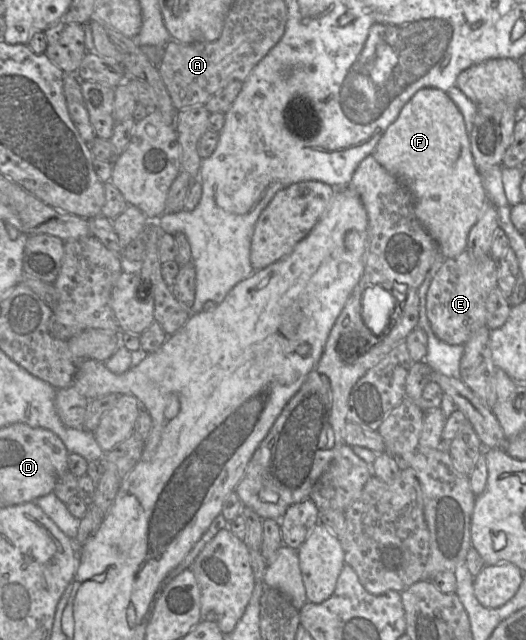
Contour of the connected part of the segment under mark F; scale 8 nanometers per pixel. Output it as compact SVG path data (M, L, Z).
M433 87L418 90L384 132L372 154L410 191L418 221L434 239L443 256L454 258L466 250L469 232L484 210L487 194L474 164L464 117L448 94Z

